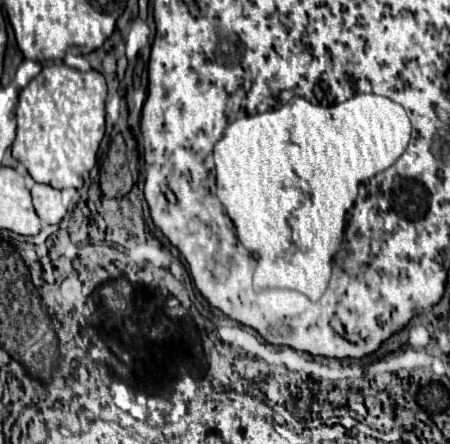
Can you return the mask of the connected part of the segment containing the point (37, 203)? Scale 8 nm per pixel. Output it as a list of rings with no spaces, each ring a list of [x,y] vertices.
[[[36,183],[32,189],[32,201],[38,217],[44,223],[60,223],[60,219],[66,215],[66,207],[62,205],[60,191],[50,187],[50,185],[40,185]]]

